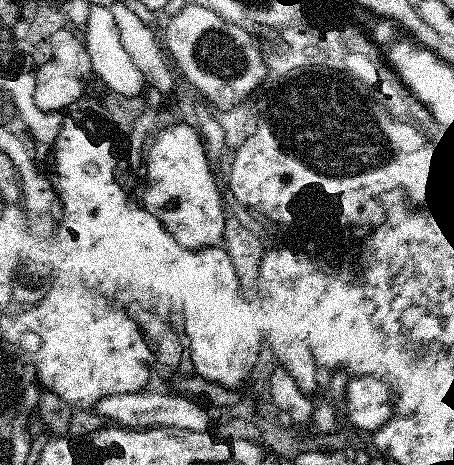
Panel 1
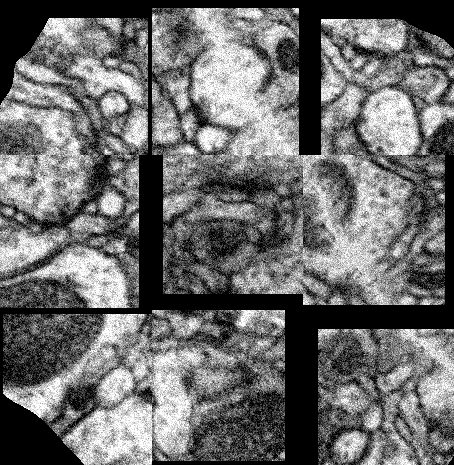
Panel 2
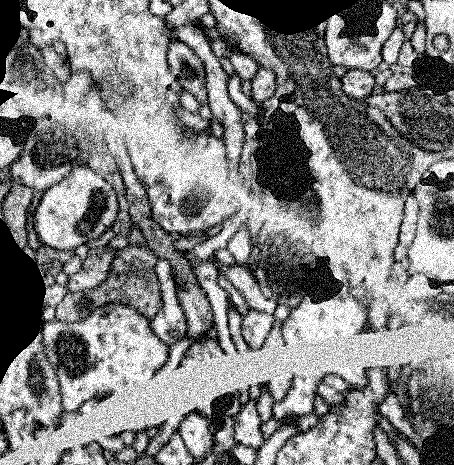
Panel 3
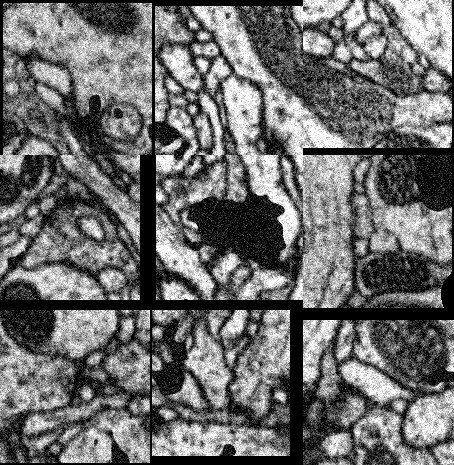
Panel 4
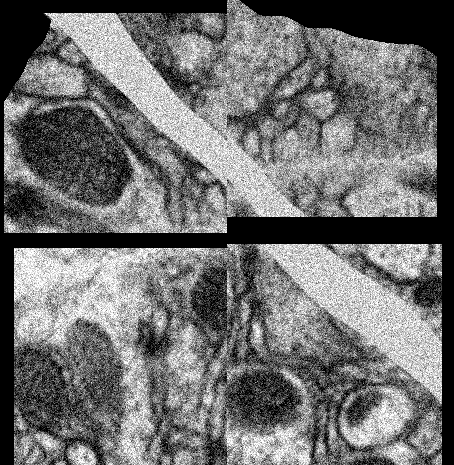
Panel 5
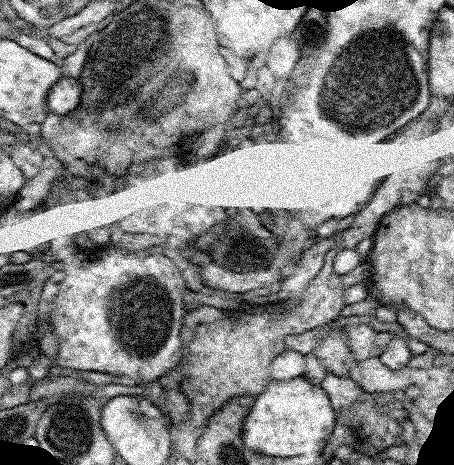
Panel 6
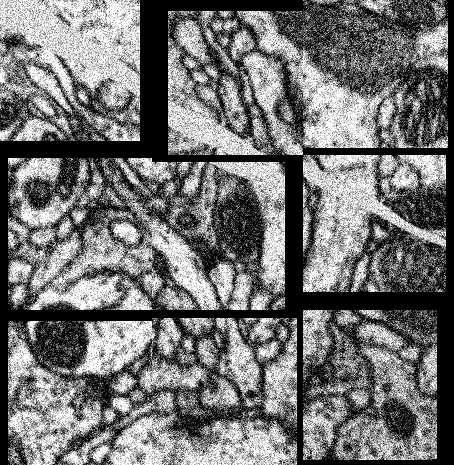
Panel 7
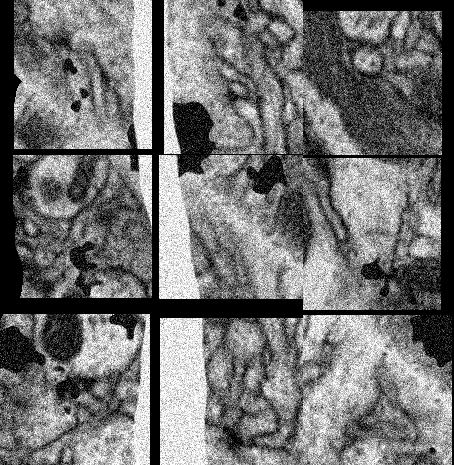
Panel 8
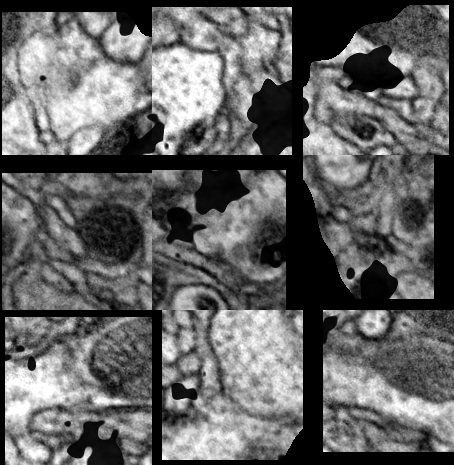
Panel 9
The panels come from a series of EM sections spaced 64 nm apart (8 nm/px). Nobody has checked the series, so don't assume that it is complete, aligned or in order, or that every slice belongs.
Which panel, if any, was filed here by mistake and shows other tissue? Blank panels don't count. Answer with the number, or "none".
1

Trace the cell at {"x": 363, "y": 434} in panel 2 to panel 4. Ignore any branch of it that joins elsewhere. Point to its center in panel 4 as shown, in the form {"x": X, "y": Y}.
{"x": 317, "y": 45}

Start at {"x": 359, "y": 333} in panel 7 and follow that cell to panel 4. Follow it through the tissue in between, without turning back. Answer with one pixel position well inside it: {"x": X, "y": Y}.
{"x": 369, "y": 380}

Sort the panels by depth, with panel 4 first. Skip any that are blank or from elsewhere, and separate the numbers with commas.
4, 7, 8, 3, 9, 5, 6, 2

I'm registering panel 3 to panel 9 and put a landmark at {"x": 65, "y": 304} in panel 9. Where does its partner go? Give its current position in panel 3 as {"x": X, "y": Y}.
{"x": 207, "y": 291}

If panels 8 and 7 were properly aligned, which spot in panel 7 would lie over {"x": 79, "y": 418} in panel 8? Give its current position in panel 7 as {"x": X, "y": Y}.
{"x": 103, "y": 419}

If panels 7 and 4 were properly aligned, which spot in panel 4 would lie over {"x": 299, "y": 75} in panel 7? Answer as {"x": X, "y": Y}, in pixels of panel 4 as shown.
{"x": 271, "y": 110}

